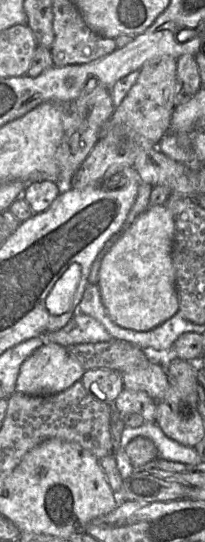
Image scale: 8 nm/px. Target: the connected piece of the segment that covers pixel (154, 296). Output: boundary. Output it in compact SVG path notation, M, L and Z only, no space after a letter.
M150 205L111 246L101 260L97 285L110 318L119 326L148 331L179 310L172 243L175 223L165 205Z

